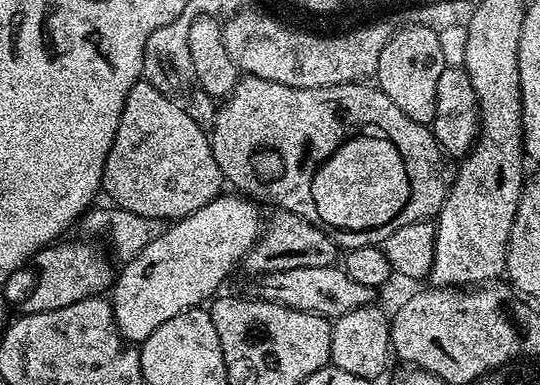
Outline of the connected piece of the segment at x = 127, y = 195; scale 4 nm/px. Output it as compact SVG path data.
M150 81L135 82L127 91L123 115L111 151L107 151L101 180L104 196L109 196L116 208L172 223L222 196L221 185L219 163L215 163L203 126L187 115L180 100L160 93Z

